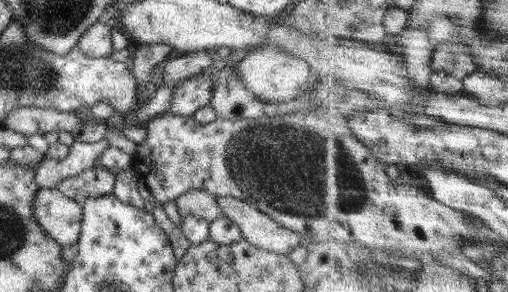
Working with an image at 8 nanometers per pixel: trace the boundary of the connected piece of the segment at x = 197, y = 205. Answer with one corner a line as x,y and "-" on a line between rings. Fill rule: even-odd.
193,190
174,200
176,200
176,206
181,217
194,215
195,217
202,217
208,222
223,217
217,197
208,191

